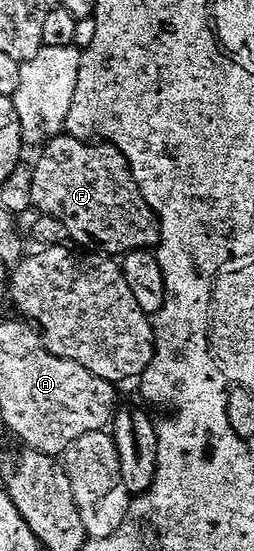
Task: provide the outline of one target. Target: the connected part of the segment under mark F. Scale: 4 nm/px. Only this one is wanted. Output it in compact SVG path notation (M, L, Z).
M61 132L53 138L47 139L37 153L38 152L38 159L36 159L35 162L32 162L32 207L37 213L51 214L52 216L56 216L56 220L61 220L61 222L64 223L64 228L68 228L70 242L73 243L75 247L81 248L86 252L97 252L107 256L121 256L127 254L129 250L148 250L157 247L158 218L154 214L154 209L144 200L144 196L140 192L140 188L132 176L128 160L122 155L120 148L116 148L110 142L77 138L71 134Z

